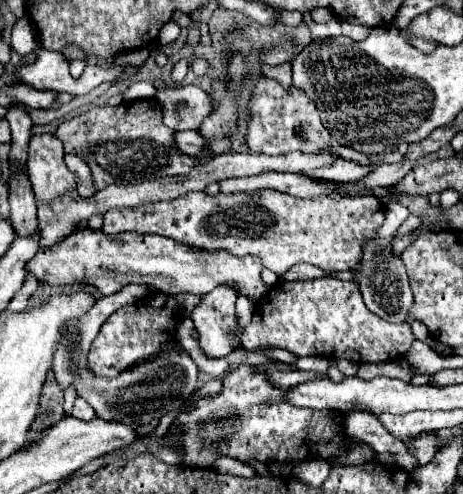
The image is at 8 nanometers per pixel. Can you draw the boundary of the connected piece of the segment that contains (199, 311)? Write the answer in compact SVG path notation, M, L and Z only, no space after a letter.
M216 286L216 290L202 296L194 306L190 318L194 320L198 342L202 350L212 358L222 358L234 344L234 302L238 292L228 286Z

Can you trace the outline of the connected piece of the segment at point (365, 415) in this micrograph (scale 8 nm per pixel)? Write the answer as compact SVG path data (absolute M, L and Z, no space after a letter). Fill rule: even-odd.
M362 410L348 412L346 422L344 422L344 430L350 438L370 442L378 454L392 452L396 456L398 466L402 466L407 472L414 471L414 468L418 466L416 460L406 452L404 444L400 440L396 440L394 436L390 436L386 432L386 428L378 422L378 418L370 412L362 412Z

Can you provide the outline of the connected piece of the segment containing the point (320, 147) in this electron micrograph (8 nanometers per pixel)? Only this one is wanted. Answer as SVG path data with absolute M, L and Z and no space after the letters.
M262 78L252 94L250 116L252 116L252 122L246 134L246 142L254 152L268 154L268 156L280 156L294 150L312 152L312 154L330 152L328 148L330 134L322 126L314 100L298 92L294 86L290 90L284 90L276 80Z

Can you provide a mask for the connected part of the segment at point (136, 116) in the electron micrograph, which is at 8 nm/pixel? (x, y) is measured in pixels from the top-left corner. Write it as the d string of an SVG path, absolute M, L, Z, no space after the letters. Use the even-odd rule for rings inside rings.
M152 98L122 102L120 106L92 108L62 122L54 136L60 138L66 154L76 154L88 162L96 190L110 184L136 184L164 176L188 174L196 164L194 158L176 150L174 132L164 128L160 108Z

